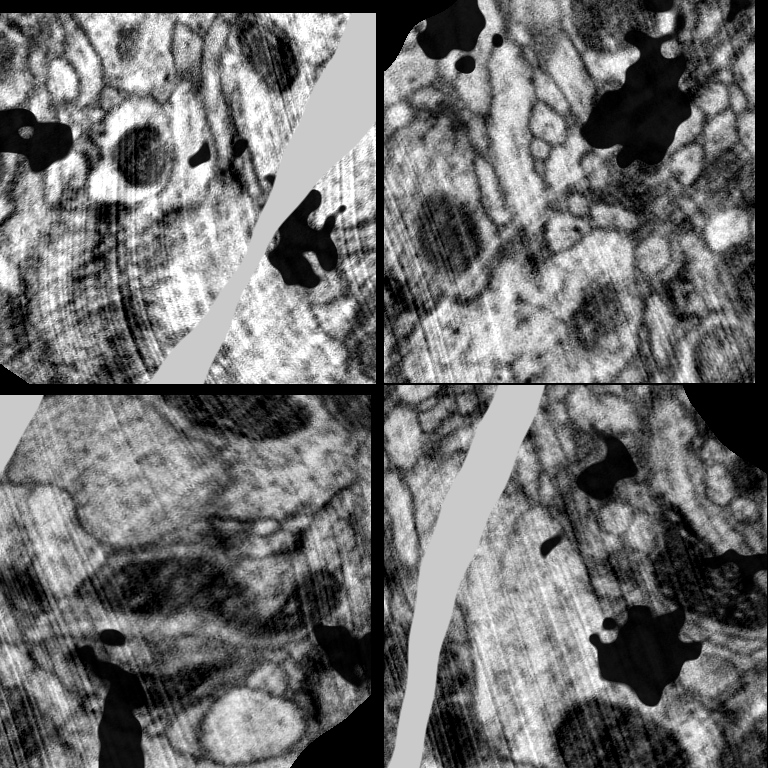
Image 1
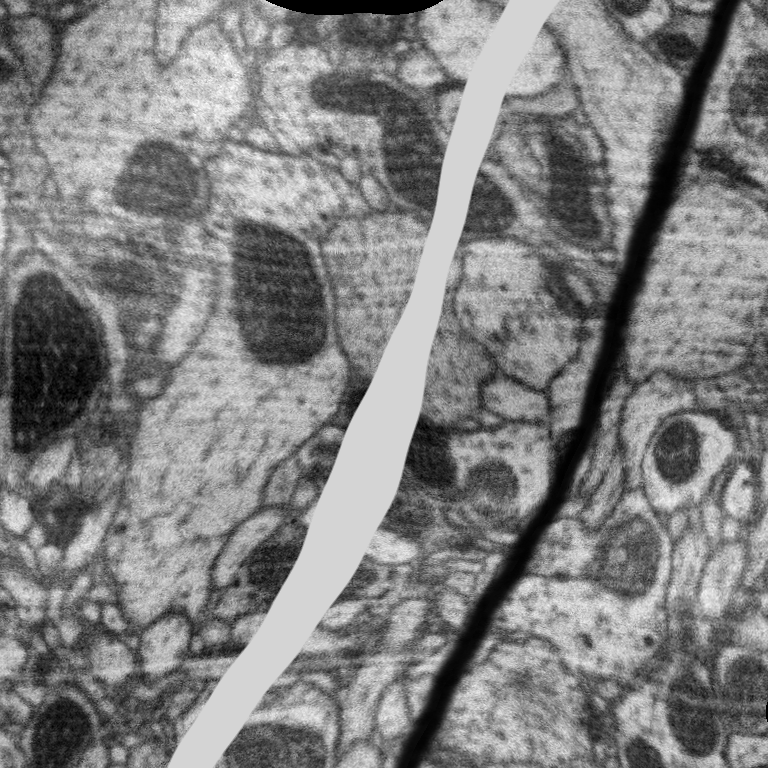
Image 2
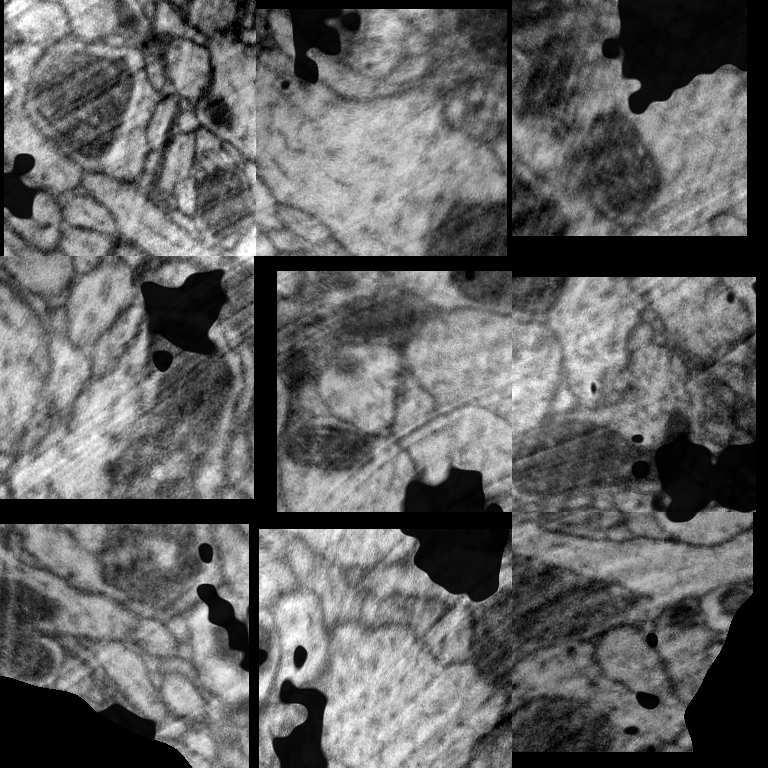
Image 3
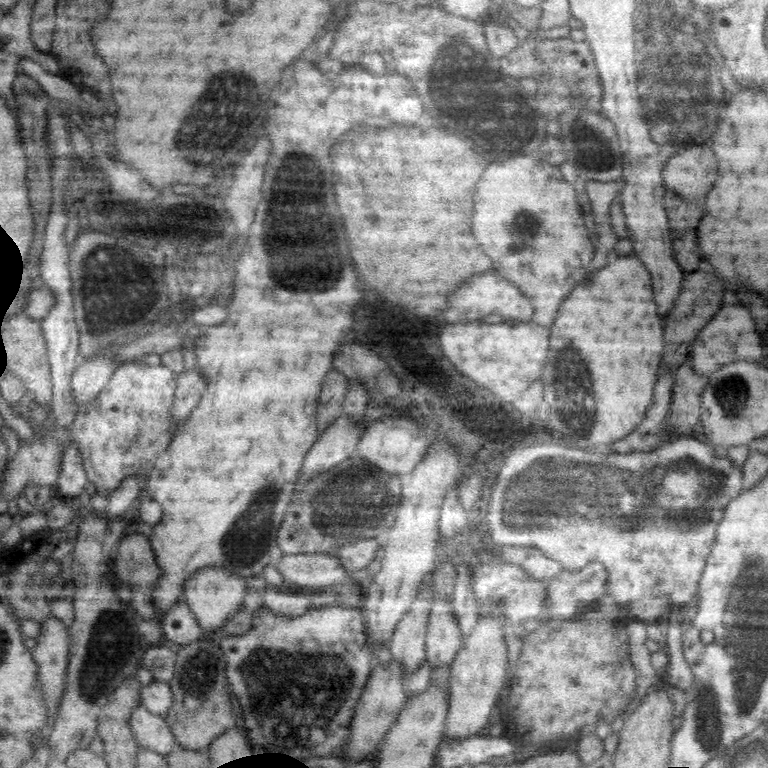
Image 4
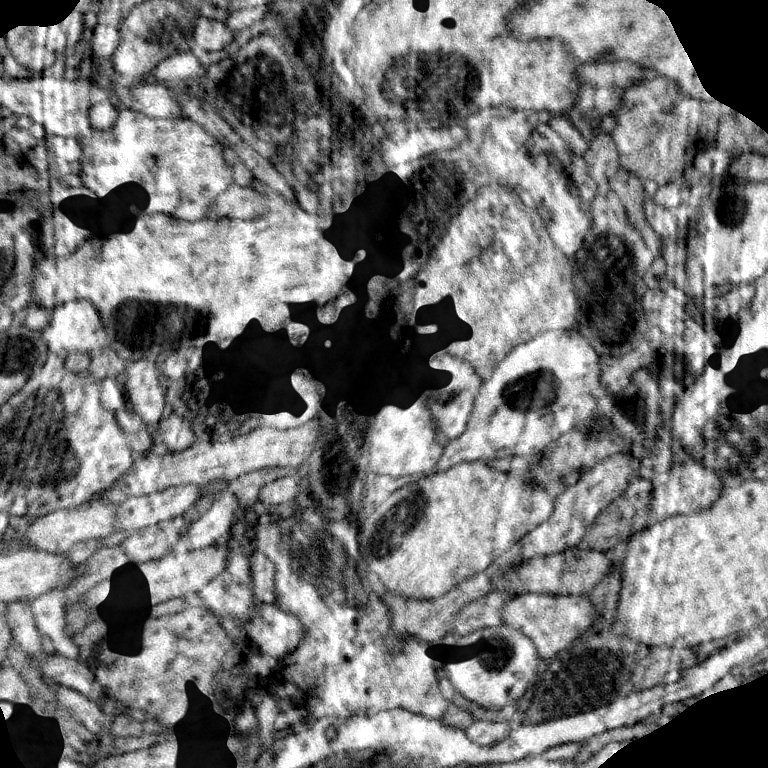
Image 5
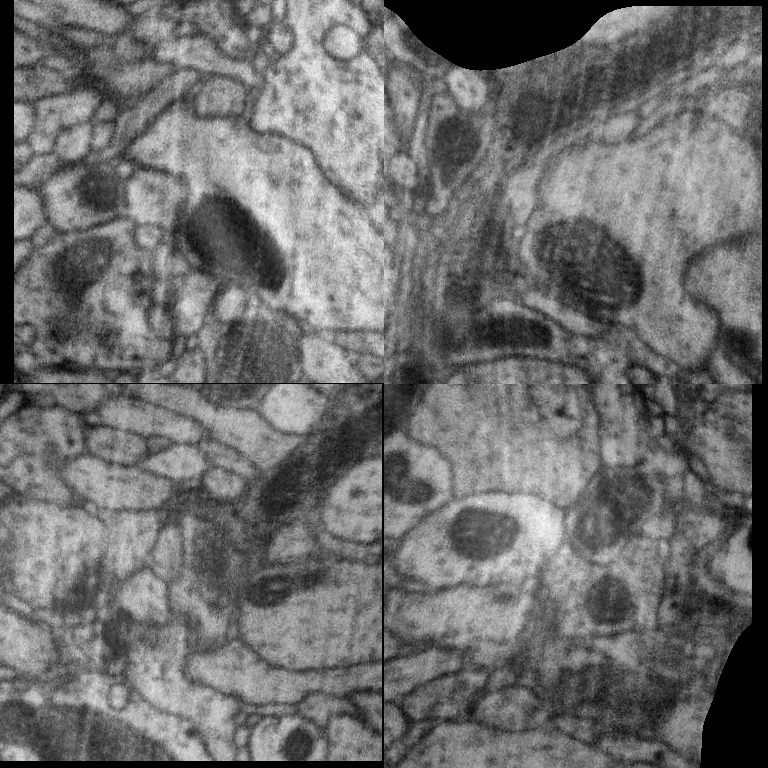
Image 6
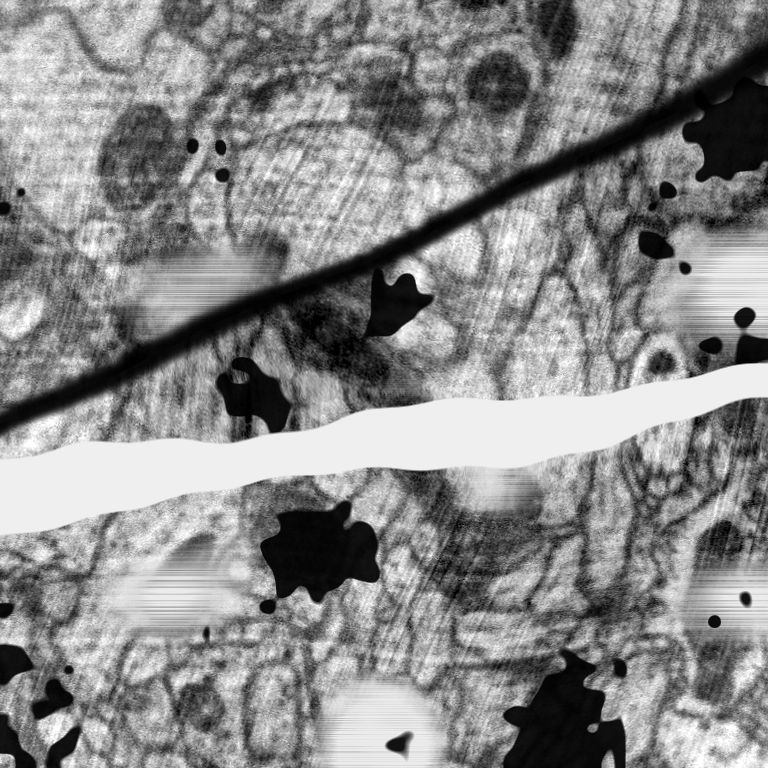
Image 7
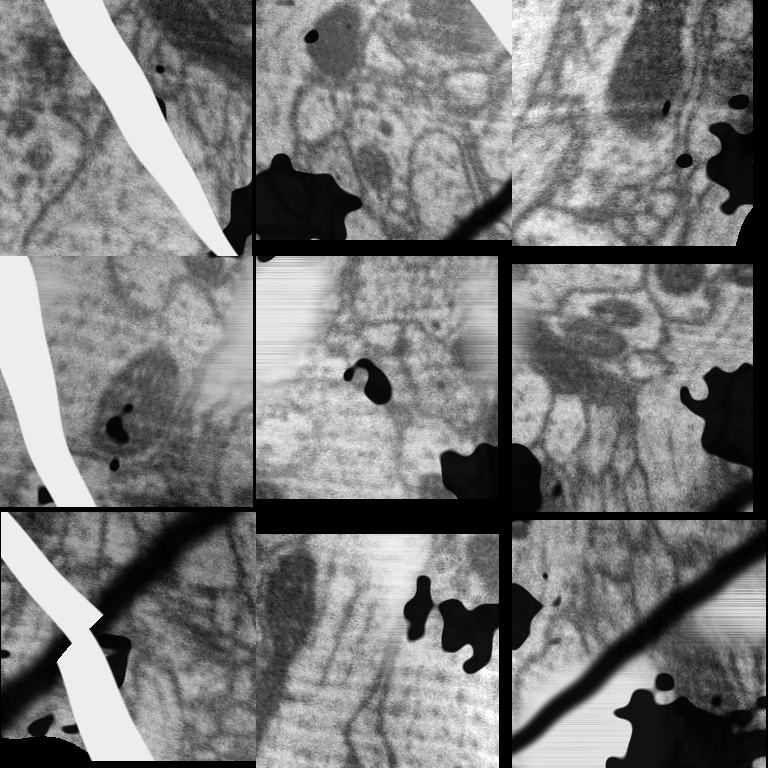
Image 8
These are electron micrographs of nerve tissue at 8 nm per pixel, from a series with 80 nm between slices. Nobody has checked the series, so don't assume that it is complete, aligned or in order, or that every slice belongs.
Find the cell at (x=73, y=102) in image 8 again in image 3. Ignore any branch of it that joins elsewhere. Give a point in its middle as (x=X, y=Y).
(x=285, y=36)

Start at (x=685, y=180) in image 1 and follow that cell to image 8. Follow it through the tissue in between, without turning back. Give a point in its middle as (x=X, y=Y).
(x=468, y=88)

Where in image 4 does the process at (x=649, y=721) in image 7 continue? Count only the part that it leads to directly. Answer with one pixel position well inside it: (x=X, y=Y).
(x=643, y=757)

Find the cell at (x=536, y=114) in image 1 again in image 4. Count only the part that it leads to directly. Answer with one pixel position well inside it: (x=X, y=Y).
(x=444, y=638)

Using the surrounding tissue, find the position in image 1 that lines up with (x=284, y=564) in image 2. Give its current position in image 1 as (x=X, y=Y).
(x=719, y=182)

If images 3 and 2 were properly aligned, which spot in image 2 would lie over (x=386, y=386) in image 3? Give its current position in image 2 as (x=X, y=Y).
(x=497, y=439)

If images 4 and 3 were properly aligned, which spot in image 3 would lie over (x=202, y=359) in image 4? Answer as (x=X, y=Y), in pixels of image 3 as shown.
(x=403, y=107)

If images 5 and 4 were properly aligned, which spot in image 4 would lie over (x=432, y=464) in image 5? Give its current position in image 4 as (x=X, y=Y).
(x=544, y=337)

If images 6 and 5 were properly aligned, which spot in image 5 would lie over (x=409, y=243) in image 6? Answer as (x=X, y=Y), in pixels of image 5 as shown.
(x=299, y=193)

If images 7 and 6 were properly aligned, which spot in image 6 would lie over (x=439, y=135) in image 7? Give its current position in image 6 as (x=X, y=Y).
(x=584, y=541)

